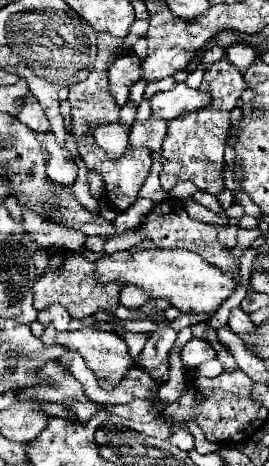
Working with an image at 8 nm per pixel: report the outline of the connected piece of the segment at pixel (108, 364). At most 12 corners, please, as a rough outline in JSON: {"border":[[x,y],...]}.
{"border":[[94,327],[56,331],[44,345],[78,349],[98,379],[120,383],[130,369],[128,347],[116,333]]}

